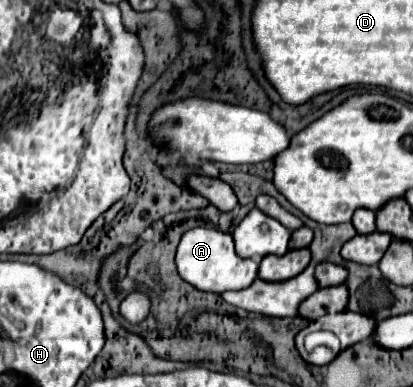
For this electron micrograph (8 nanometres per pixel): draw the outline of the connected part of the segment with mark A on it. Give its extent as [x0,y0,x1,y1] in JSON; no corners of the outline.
[176,228,258,292]

